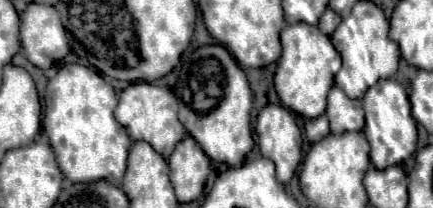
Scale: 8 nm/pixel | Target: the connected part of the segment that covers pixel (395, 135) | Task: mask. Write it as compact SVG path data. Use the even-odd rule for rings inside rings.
M381 79L377 85L369 87L363 97L365 109L365 129L367 141L371 145L371 163L377 169L403 163L415 153L417 147L417 121L411 117L411 105L405 89L395 79Z

